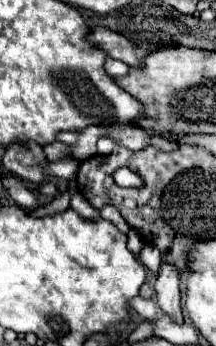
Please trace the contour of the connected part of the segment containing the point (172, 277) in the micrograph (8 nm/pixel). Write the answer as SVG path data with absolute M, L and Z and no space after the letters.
M162 265L160 275L156 279L156 301L160 309L176 323L182 321L182 311L180 311L180 273L174 265Z

